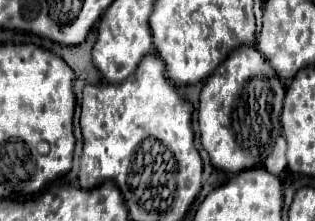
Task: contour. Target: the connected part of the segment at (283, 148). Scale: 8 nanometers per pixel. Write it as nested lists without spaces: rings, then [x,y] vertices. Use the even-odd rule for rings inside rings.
[[[285,136],[277,138],[277,142],[273,146],[273,152],[265,160],[265,168],[271,174],[277,174],[277,176],[287,170],[287,140],[285,140]]]

